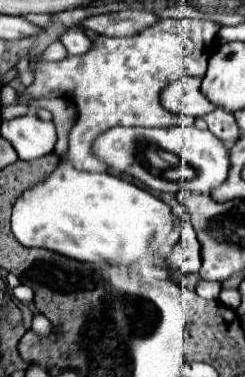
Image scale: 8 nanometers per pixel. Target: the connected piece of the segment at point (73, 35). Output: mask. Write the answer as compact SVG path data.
M78 26L66 28L64 34L60 34L58 40L64 44L64 48L68 50L68 54L84 54L90 48L88 36Z

